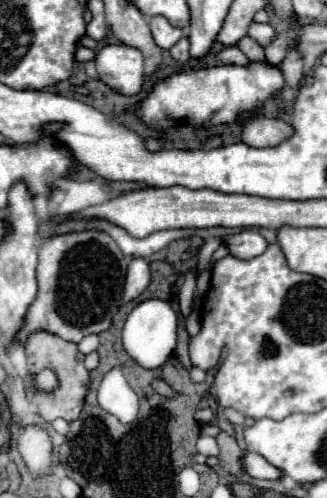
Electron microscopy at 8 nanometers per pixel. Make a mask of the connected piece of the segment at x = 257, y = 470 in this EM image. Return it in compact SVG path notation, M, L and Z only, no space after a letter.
M245 451L241 457L241 469L243 473L255 477L255 479L279 479L283 473L279 469L273 469L261 455Z

